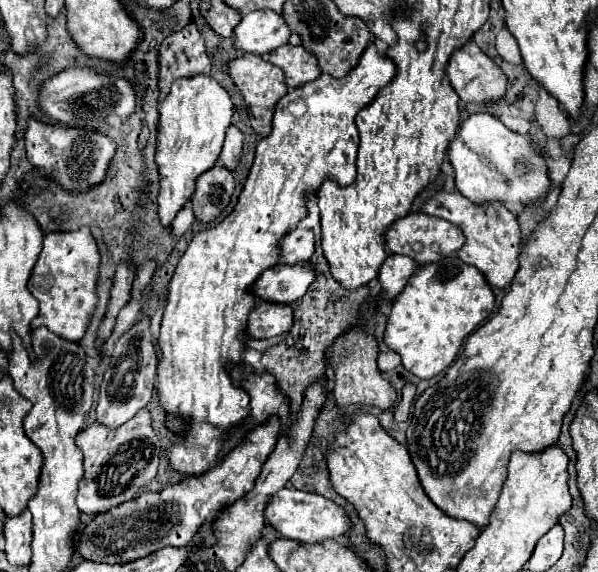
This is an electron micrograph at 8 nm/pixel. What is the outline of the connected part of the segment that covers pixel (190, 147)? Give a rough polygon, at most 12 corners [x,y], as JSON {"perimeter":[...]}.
{"perimeter":[[210,76],[160,104],[158,216],[170,228],[216,164],[234,110]]}

